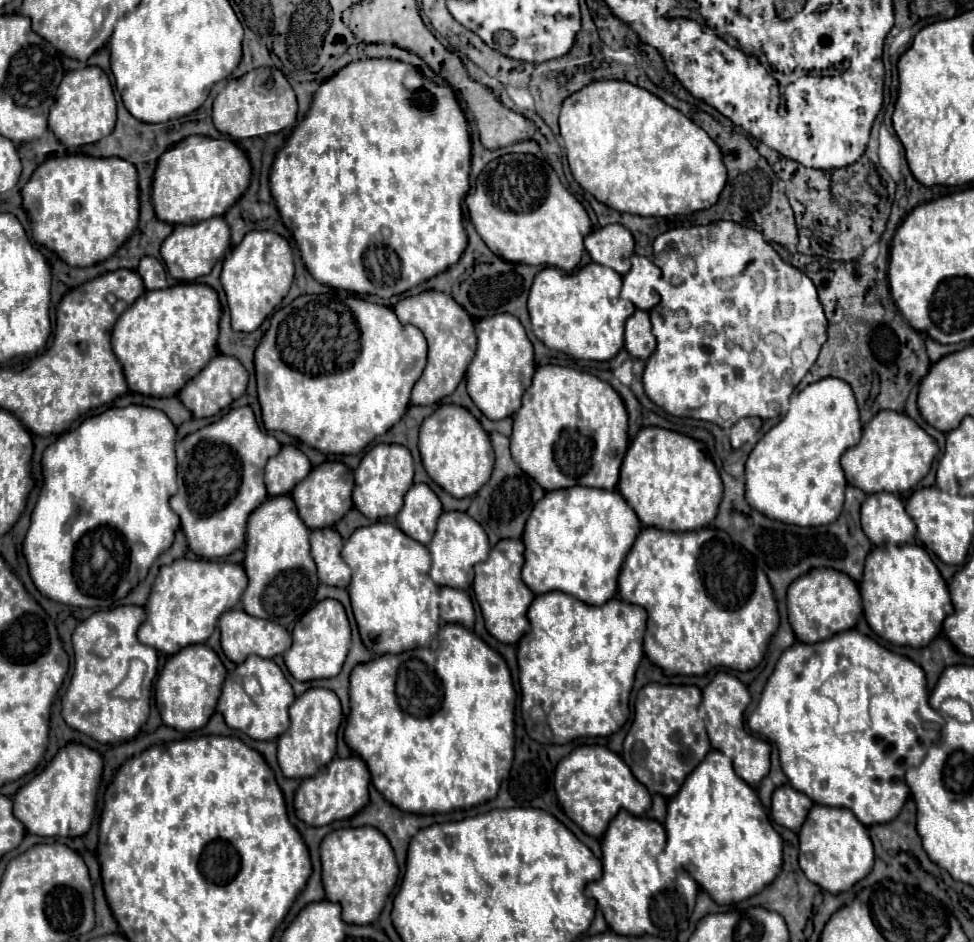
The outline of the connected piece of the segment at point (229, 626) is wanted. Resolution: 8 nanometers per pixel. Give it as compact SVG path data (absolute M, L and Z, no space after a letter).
M238 608L224 612L218 620L217 627L220 632L222 650L234 664L242 664L250 654L258 654L260 658L274 658L274 656L286 652L292 644L292 638L286 632L286 628L282 628L270 620L254 618L254 616L246 614L244 610L238 610Z

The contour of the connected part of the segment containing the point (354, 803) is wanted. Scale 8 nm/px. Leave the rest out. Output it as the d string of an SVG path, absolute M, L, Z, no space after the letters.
M358 756L334 758L316 776L302 780L294 796L294 814L308 826L326 826L334 820L352 818L366 806L368 786L370 786L370 772Z

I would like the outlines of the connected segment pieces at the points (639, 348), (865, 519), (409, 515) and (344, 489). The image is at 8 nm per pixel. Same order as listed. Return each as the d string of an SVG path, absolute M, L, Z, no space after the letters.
M636 310L626 322L624 348L632 358L646 362L646 358L650 358L650 354L654 352L654 346L656 346L656 338L652 336L650 316L644 310Z
M878 492L862 504L862 530L874 546L894 542L896 546L916 540L916 526L898 496Z
M414 484L404 496L404 508L396 516L398 528L420 544L428 544L436 522L442 514L442 504L428 484Z
M324 462L318 468L314 468L308 474L308 478L298 482L298 486L294 486L290 496L296 502L302 522L310 530L318 530L322 526L334 526L352 508L352 488L354 488L354 476L350 468L346 468L340 462Z

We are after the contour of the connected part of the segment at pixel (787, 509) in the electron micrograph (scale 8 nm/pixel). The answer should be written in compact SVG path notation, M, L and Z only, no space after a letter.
M824 378L820 382L814 382L810 386L806 386L802 392L796 394L796 398L790 402L790 410L788 414L770 430L764 434L764 438L754 446L754 450L750 452L748 460L746 460L746 500L748 504L758 510L760 514L766 514L768 518L774 518L778 522L790 522L790 524L796 524L796 526L824 526L824 524L830 524L838 518L838 514L842 512L842 506L844 506L844 490L846 490L846 478L844 478L844 472L840 468L840 458L842 454L850 448L850 446L856 446L858 440L862 436L862 424L860 424L860 416L858 416L858 406L856 406L856 398L852 394L852 388L838 380L838 378Z

